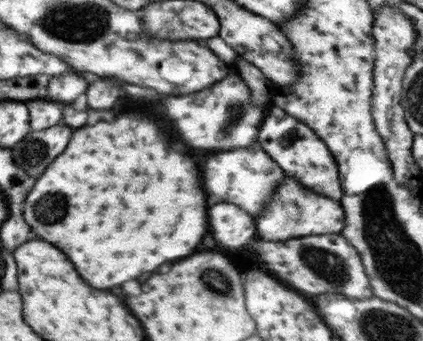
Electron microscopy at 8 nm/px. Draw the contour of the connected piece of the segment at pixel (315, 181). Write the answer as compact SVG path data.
M269 105L262 125L259 127L259 146L267 152L288 176L304 183L304 187L312 187L316 194L339 200L342 188L338 179L336 162L328 151L327 145L306 124L296 120L276 106Z

